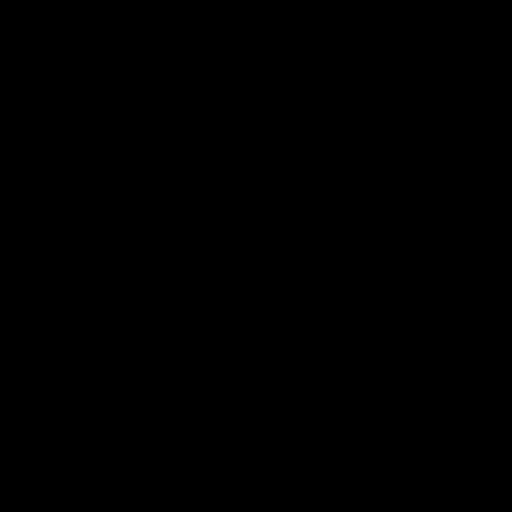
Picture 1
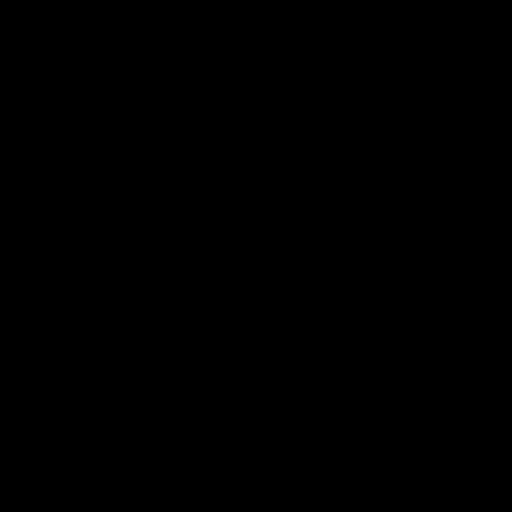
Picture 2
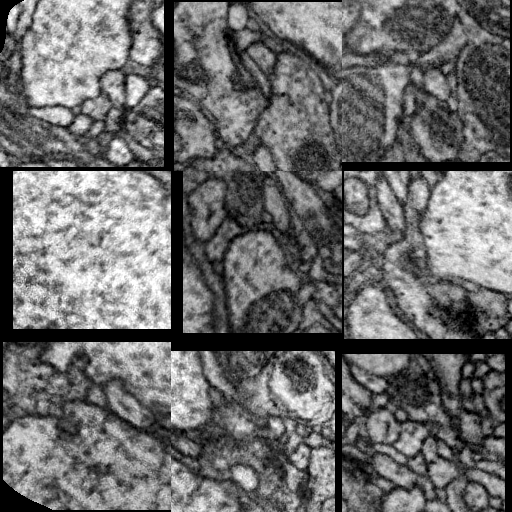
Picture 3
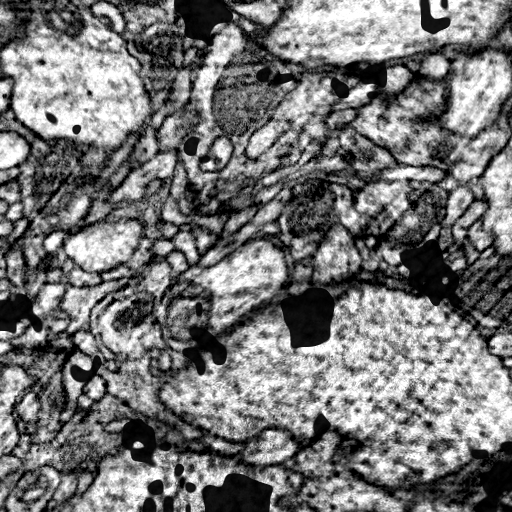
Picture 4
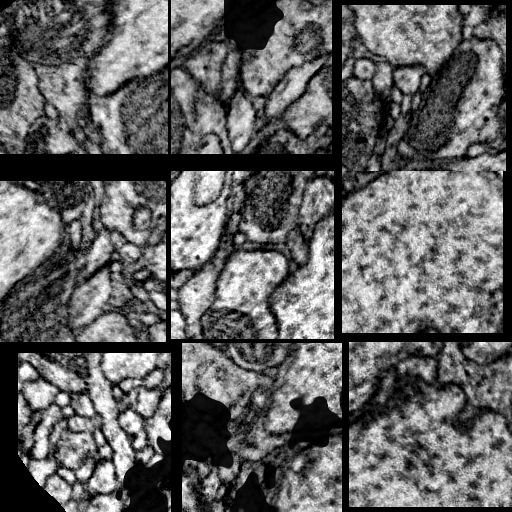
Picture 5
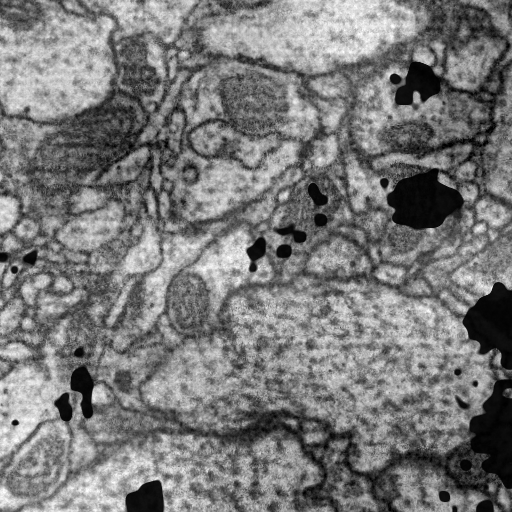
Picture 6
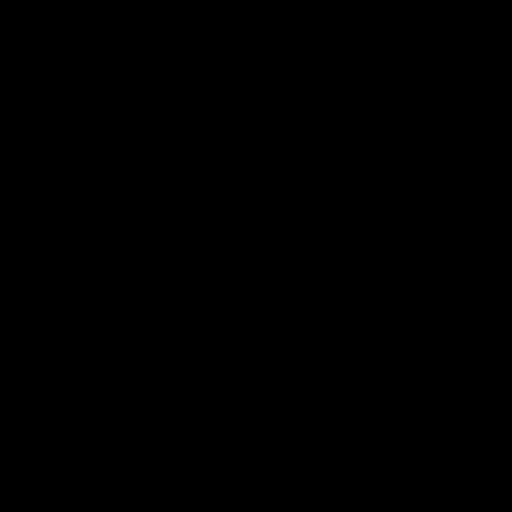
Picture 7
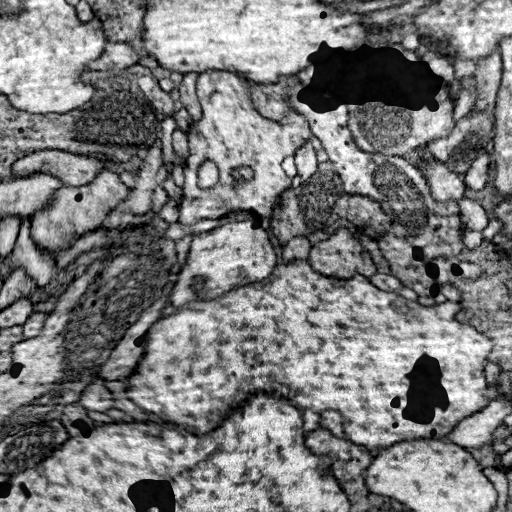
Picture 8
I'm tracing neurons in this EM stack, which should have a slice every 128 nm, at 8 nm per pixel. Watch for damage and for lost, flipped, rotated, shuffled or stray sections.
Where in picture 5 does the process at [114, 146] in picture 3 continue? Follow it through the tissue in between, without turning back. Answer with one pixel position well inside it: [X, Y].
[374, 169]

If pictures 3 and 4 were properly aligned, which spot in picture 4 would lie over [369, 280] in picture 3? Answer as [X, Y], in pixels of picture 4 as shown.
[150, 220]

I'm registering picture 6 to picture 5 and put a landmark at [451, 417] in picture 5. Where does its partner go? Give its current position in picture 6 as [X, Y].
[297, 490]

